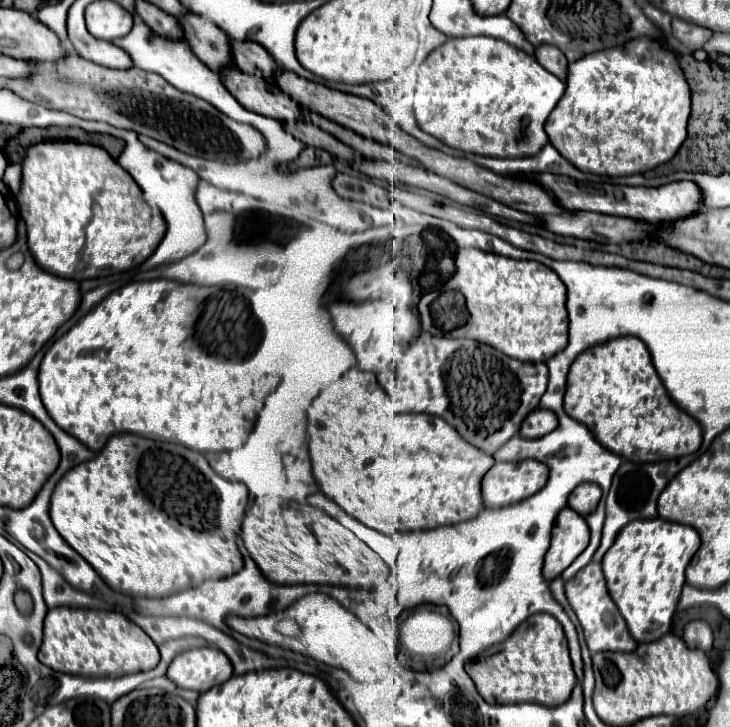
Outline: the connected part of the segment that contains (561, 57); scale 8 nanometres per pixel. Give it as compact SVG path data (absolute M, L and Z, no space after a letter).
M539 46L535 50L535 58L537 58L537 62L541 62L541 66L545 66L545 70L549 70L551 74L555 74L557 78L561 78L565 82L569 62L567 62L565 54L561 54L561 50L557 50L553 46Z

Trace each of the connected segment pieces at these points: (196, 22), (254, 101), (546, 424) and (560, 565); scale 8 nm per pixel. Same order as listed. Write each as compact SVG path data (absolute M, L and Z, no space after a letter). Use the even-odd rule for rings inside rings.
M187 12L179 16L177 22L183 30L183 40L189 44L193 54L205 66L209 66L213 72L219 72L221 68L231 64L231 58L229 58L231 40L209 18Z
M227 66L219 72L219 76L225 88L247 110L275 118L279 122L301 118L299 104L295 104L287 94L283 94L273 82L257 78L255 74L245 74L235 66Z
M537 408L537 410L533 410L533 412L525 418L525 422L521 424L519 434L521 434L523 438L541 438L541 436L549 434L555 426L557 426L557 416L555 416L551 410Z
M563 508L555 518L551 546L545 554L543 578L551 582L557 578L589 544L589 526L581 514L571 508Z

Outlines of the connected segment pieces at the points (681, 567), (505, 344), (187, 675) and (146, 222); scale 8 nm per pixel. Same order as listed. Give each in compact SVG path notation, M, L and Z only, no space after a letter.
M663 518L629 522L607 550L603 572L607 588L637 642L653 642L671 630L671 618L685 584L685 568L699 550L699 532Z
M461 248L455 256L455 264L455 276L449 282L445 282L437 298L431 304L427 304L427 296L423 296L423 300L419 302L419 318L423 330L447 338L473 338L501 350L511 358L527 362L547 362L567 346L569 318L565 308L565 284L551 268L539 262L513 260L493 252L483 252L479 248Z
M195 648L175 656L167 670L167 678L179 688L207 692L213 686L227 682L233 676L233 666L217 648Z
M51 140L31 146L23 160L23 184L17 202L21 218L27 226L27 244L35 262L43 270L49 270L61 278L85 280L127 272L153 254L167 230L163 216L159 212L153 216L151 206L145 202L143 190L137 182L133 182L131 174L123 170L107 150L93 144Z

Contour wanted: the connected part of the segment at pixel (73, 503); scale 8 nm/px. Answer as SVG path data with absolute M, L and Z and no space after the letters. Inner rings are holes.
M117 434L93 460L59 480L51 496L51 520L109 588L131 598L161 598L243 568L235 538L245 506L245 486L225 484L201 452Z

